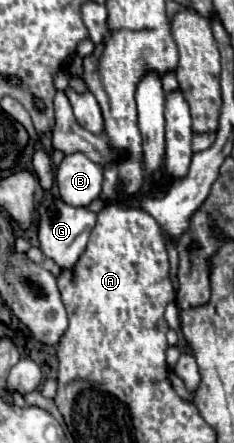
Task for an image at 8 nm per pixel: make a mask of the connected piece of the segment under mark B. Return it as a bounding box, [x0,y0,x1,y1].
[56,154,102,206]

